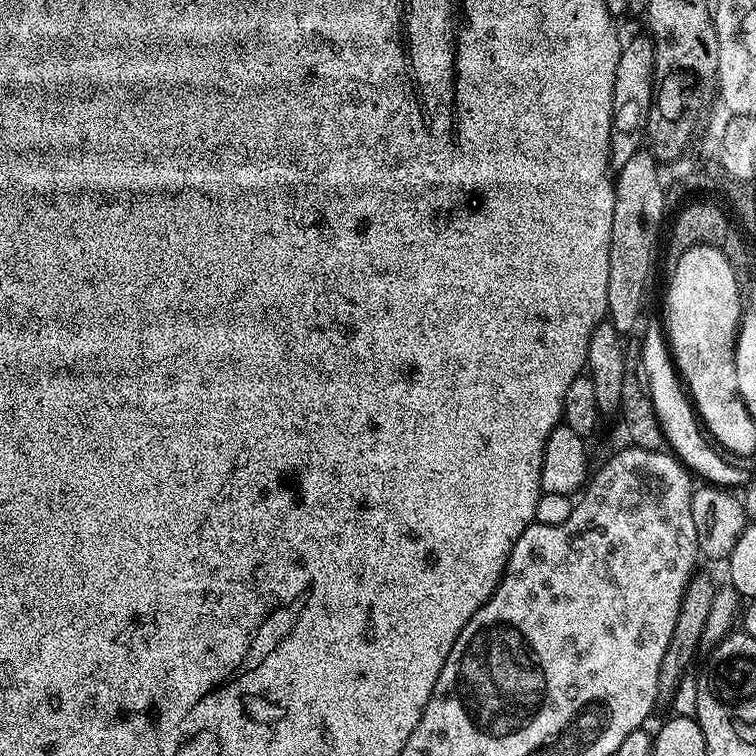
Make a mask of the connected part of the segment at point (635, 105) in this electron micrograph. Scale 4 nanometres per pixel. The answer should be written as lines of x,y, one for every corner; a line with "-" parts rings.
641,34
636,36
632,41
625,43
620,50
620,57
618,58
618,66
614,70
614,94
612,95
612,125
610,126
610,146
608,147
608,162
613,169
620,169
626,166
626,162
630,162
630,158
634,158
634,154
641,151
642,145
645,143
645,132
648,126
648,115
650,114
650,106
652,105
652,90
654,87
654,46
651,39
647,35

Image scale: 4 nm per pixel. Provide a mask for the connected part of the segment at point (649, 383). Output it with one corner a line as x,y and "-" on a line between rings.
652,322
647,326
640,350
640,362
642,364
640,370
664,433
665,443
673,455
690,472
697,475
699,479
700,477
704,478
703,481
709,485
723,488
735,488
734,486
740,488
747,485
752,474
742,471
740,467
729,466
704,441
699,417
696,415
695,407
683,386
661,323
659,325

